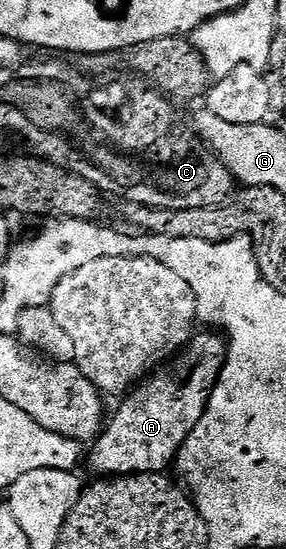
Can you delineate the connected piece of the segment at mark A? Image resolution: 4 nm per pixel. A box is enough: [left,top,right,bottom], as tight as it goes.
[87,330,226,478]

